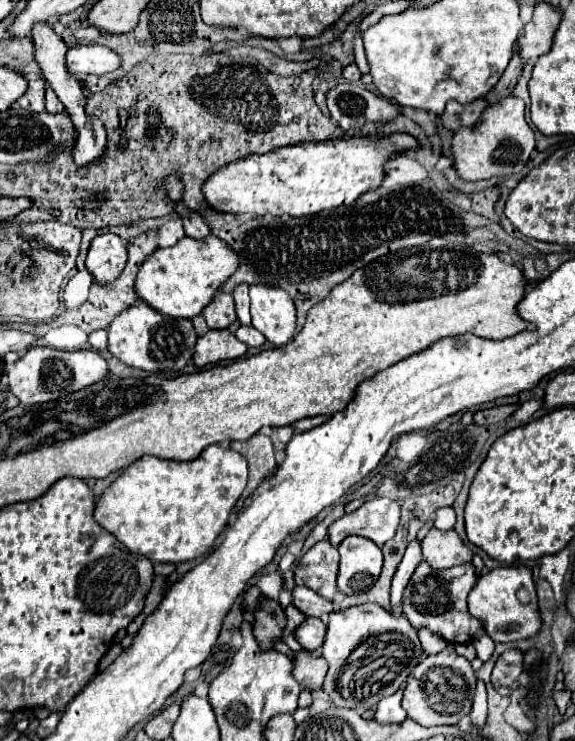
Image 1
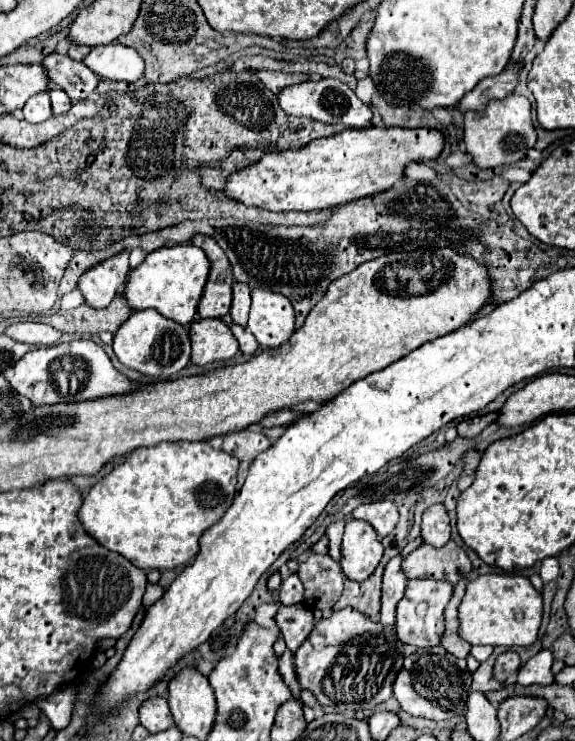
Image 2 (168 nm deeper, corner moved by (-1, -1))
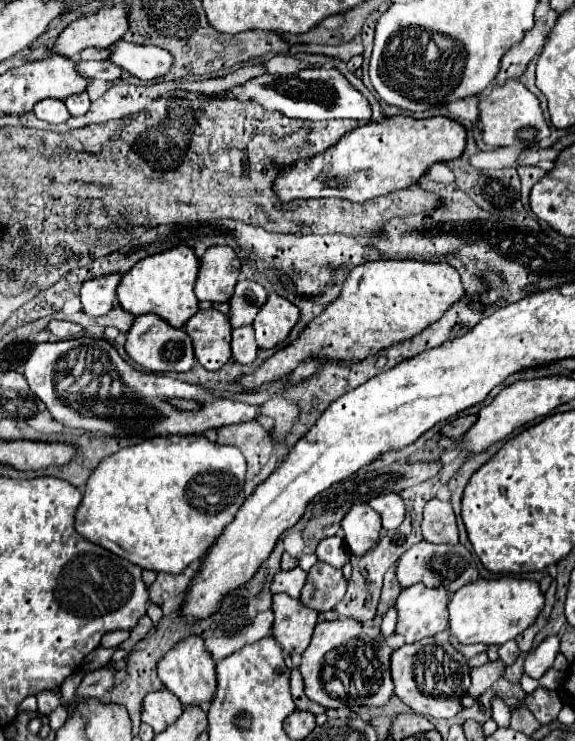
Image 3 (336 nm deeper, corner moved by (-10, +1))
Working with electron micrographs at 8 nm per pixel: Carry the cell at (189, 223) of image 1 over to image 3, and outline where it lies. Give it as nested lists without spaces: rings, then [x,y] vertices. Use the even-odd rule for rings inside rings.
[[[226,246],[208,248],[200,258],[200,270],[194,286],[198,300],[228,302],[230,292],[234,292],[238,274],[240,274],[240,260],[234,248]]]

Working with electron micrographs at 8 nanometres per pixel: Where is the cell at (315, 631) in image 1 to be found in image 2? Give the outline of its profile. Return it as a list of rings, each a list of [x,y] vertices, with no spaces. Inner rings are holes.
[[[297,604],[297,606],[279,606],[279,612],[275,616],[277,626],[281,628],[281,634],[287,642],[289,650],[297,650],[311,634],[315,620],[313,612],[307,604]]]

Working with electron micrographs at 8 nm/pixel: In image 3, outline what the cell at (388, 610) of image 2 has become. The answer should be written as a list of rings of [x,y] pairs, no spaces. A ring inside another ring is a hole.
[[[394,606],[384,614],[382,618],[382,624],[380,624],[380,632],[384,634],[384,638],[388,638],[396,628],[396,612],[394,612]]]

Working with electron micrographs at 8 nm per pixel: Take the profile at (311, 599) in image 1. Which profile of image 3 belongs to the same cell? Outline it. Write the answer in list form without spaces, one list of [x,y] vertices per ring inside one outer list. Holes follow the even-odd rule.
[[[292,568],[292,570],[280,570],[272,584],[270,584],[270,592],[284,592],[292,598],[300,596],[302,586],[306,584],[306,572],[302,568]]]

